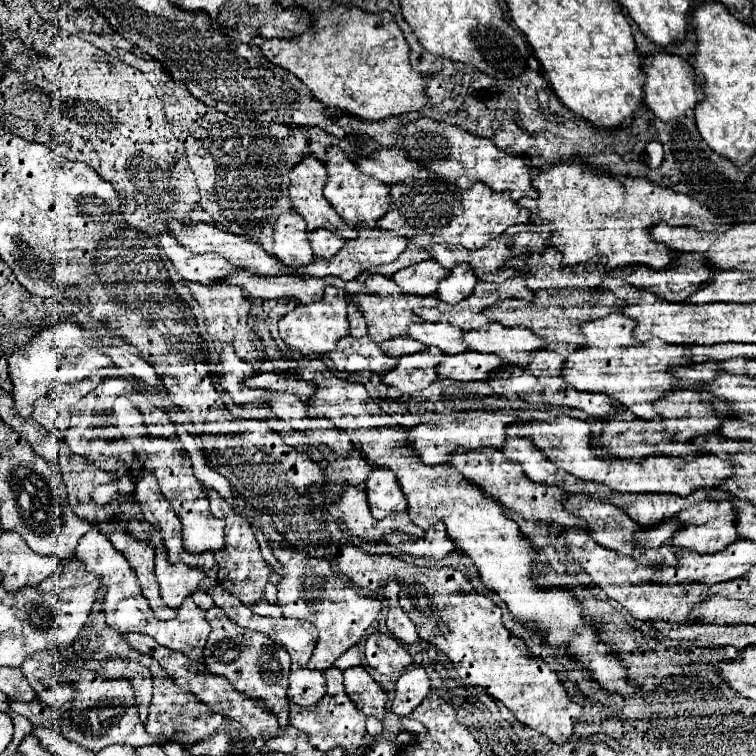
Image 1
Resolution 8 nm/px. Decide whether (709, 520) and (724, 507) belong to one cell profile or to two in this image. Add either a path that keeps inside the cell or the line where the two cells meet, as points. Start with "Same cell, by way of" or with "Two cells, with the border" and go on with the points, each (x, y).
Same cell, by way of (717, 523)

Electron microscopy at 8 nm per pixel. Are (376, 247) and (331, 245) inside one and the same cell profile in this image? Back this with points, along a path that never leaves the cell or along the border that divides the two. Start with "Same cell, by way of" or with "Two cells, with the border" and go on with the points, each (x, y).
Two cells, with the border (317, 257), (325, 258), (326, 260), (336, 257), (343, 250), (343, 247), (346, 245), (347, 241)

